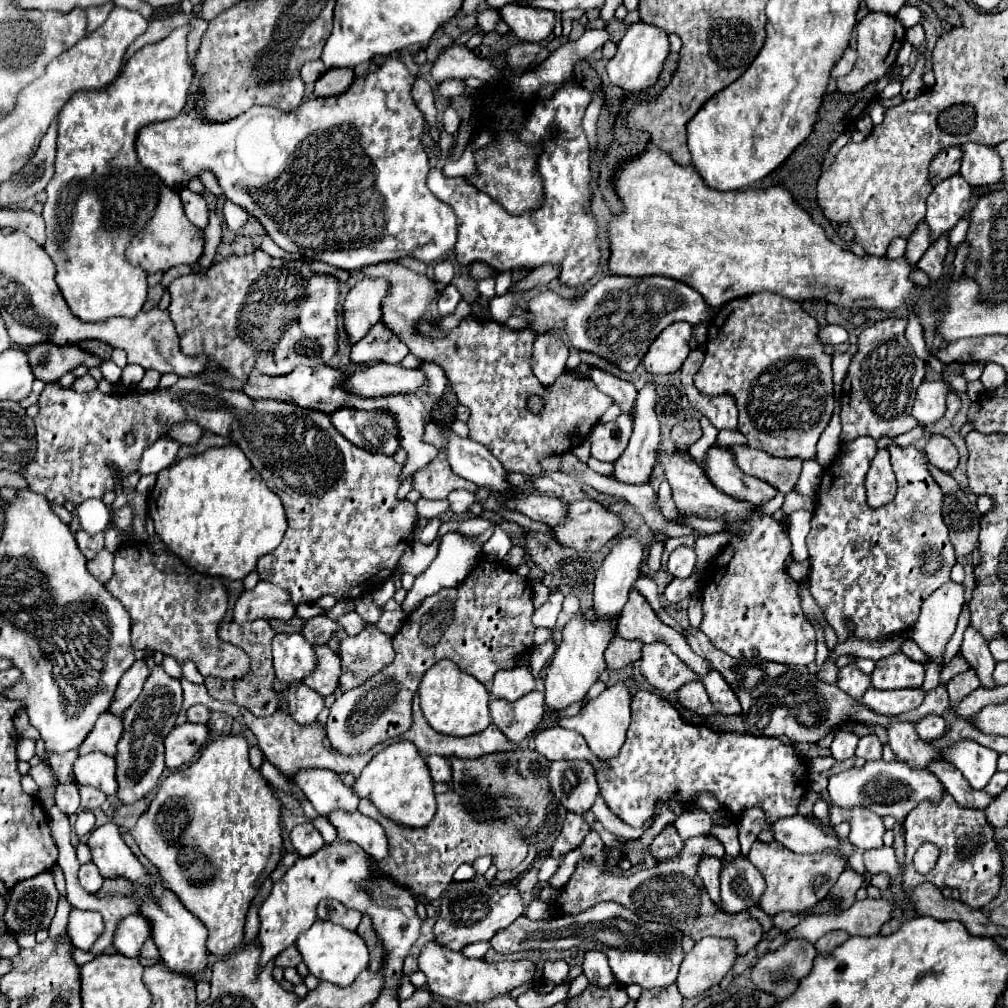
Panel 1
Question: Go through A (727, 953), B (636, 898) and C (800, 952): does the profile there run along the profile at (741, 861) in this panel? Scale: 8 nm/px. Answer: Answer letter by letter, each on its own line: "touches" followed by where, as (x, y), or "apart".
A: apart
B: touches (731, 913)
C: apart

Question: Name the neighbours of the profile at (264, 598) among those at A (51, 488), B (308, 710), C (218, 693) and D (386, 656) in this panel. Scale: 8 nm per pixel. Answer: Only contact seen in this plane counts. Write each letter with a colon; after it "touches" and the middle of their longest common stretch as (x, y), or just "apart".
A: touches (281, 588)
B: apart
C: touches (250, 620)
D: apart

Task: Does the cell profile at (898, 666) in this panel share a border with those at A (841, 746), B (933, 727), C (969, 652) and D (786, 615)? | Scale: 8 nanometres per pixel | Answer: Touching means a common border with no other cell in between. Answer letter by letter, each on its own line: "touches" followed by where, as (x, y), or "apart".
A: apart
B: apart
C: apart
D: apart

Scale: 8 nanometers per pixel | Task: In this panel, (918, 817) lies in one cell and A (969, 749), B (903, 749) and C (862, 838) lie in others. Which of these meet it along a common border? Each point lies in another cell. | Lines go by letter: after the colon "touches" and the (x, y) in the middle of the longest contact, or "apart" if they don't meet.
A: apart
B: apart
C: apart

